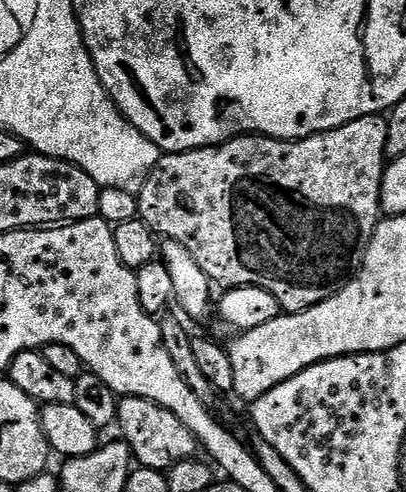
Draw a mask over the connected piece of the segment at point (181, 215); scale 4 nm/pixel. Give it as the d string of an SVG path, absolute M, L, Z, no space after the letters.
M371 114L370 116L362 116L358 120L354 120L350 124L346 124L342 128L334 128L327 130L321 134L315 134L309 138L298 138L289 140L286 138L270 138L263 134L246 134L238 138L232 138L228 142L222 142L218 146L203 146L197 150L187 150L181 154L164 154L158 160L158 164L150 172L150 176L146 180L146 184L142 184L138 195L138 216L143 222L156 233L157 236L163 236L165 239L182 244L186 248L186 252L190 252L190 256L194 256L194 260L198 260L198 268L202 268L202 272L206 272L206 276L213 283L216 282L220 288L235 288L237 286L257 286L266 292L270 292L270 296L274 296L274 300L278 300L281 311L285 314L301 314L303 310L308 310L312 306L322 304L328 298L333 298L339 290L352 281L364 263L364 253L368 250L370 240L374 236L376 226L382 220L382 211L380 209L380 189L382 188L382 176L384 175L384 167L386 165L386 140L388 139L388 119L384 114Z

